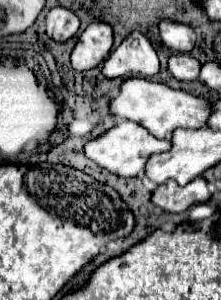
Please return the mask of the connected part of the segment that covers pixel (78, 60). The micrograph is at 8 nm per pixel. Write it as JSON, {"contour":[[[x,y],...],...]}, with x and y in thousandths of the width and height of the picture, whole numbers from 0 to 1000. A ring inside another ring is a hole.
{"contour":[[[416,73],[362,120],[326,167],[326,220],[353,240],[434,227],[489,193],[507,160],[507,93],[471,73]]]}

